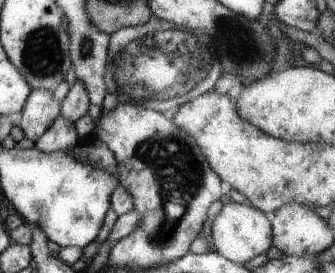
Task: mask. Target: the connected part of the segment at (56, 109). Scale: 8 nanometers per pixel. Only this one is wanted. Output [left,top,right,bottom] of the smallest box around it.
[19,89,62,141]

